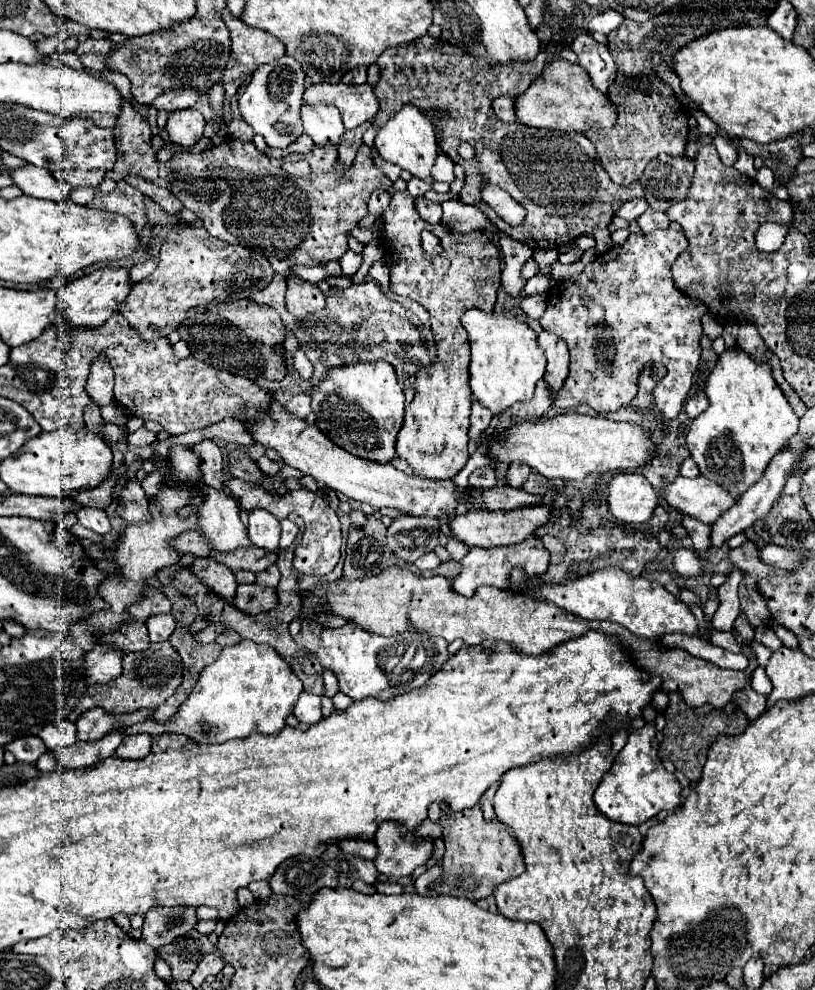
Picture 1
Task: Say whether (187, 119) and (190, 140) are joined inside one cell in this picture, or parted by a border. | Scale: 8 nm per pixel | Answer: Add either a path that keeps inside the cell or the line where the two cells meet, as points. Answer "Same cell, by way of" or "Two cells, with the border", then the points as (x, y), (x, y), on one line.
Same cell, by way of (184, 131)

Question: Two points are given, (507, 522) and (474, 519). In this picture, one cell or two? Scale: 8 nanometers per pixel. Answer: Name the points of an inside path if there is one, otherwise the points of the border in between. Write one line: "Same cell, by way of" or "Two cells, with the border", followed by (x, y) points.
Same cell, by way of (491, 520)

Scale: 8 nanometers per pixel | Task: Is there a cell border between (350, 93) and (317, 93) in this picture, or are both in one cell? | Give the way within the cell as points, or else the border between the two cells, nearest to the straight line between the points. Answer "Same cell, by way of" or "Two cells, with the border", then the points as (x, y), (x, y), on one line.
Same cell, by way of (334, 91)

